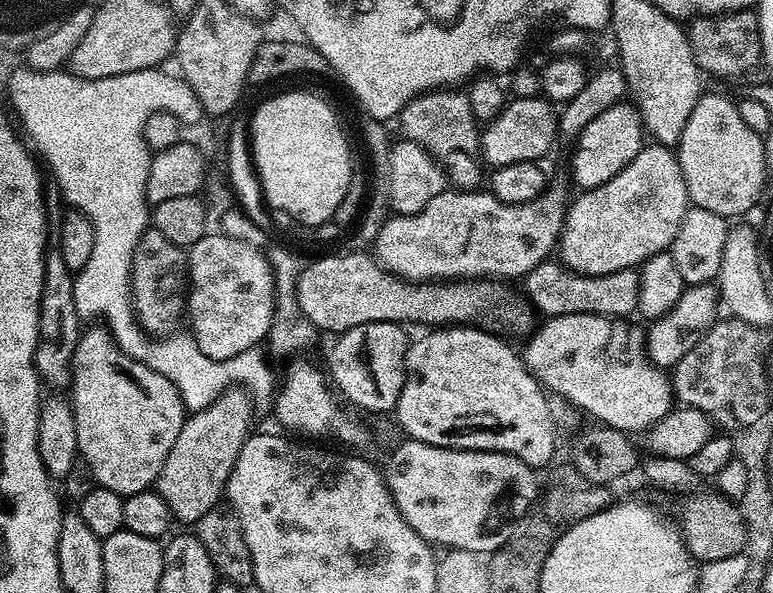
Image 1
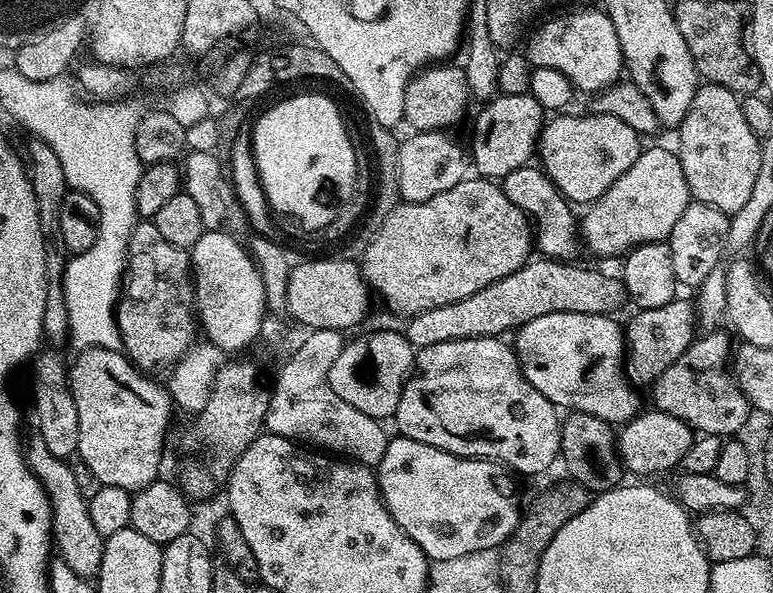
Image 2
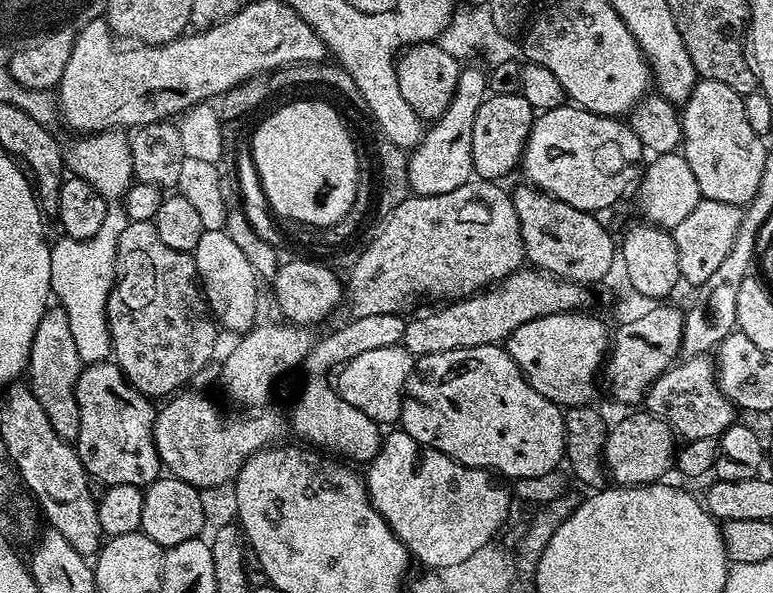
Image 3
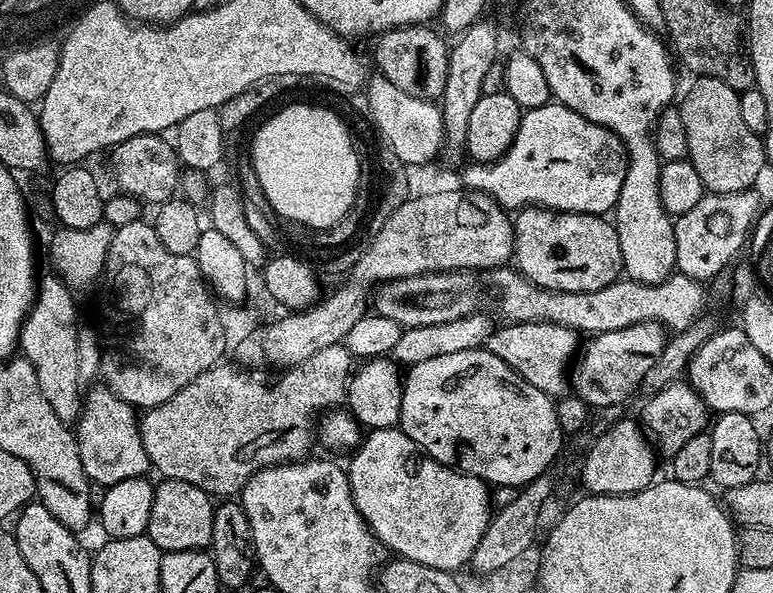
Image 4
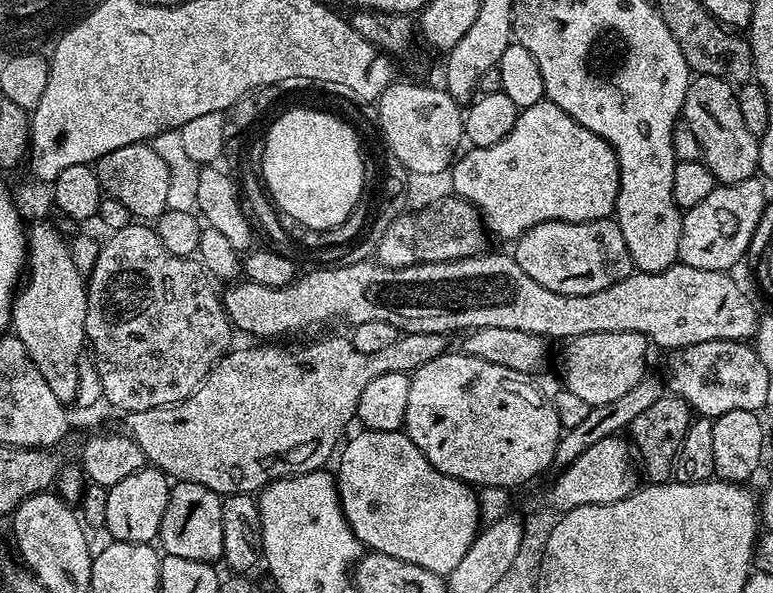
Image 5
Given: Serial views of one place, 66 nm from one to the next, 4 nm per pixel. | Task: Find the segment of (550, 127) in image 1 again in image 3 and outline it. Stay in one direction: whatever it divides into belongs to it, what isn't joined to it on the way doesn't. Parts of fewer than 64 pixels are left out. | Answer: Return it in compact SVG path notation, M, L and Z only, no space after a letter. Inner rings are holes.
M517 93L506 94L505 96L489 95L478 106L474 114L474 146L472 147L472 171L479 179L493 182L503 181L503 176L508 176L512 171L517 171L524 155L524 147L528 141L528 135L532 129L534 119L534 109L526 98Z

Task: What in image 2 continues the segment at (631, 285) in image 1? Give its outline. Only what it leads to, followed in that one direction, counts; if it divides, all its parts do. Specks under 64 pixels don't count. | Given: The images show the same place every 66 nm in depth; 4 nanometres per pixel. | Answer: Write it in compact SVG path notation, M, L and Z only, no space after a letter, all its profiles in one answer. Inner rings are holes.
M529 259L527 264L514 270L514 274L478 290L478 294L411 317L407 321L406 335L413 349L462 338L503 337L507 328L515 330L534 318L542 318L542 314L616 314L626 304L624 281L619 275L611 276L596 268L583 268L580 264L563 264L560 260L536 259Z

